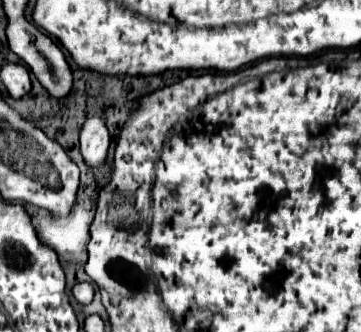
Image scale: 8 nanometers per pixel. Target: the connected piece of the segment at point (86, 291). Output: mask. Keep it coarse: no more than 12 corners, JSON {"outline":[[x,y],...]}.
{"outline":[[88,282],[76,284],[72,294],[80,304],[90,304],[94,288]]}

